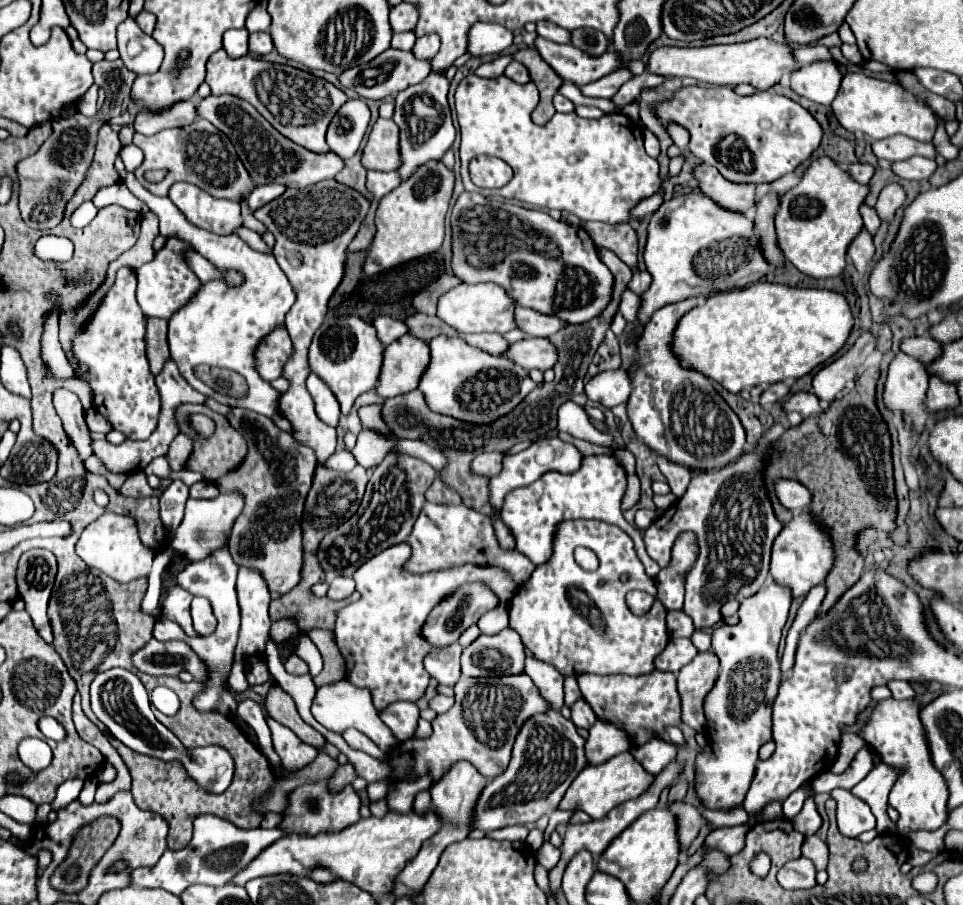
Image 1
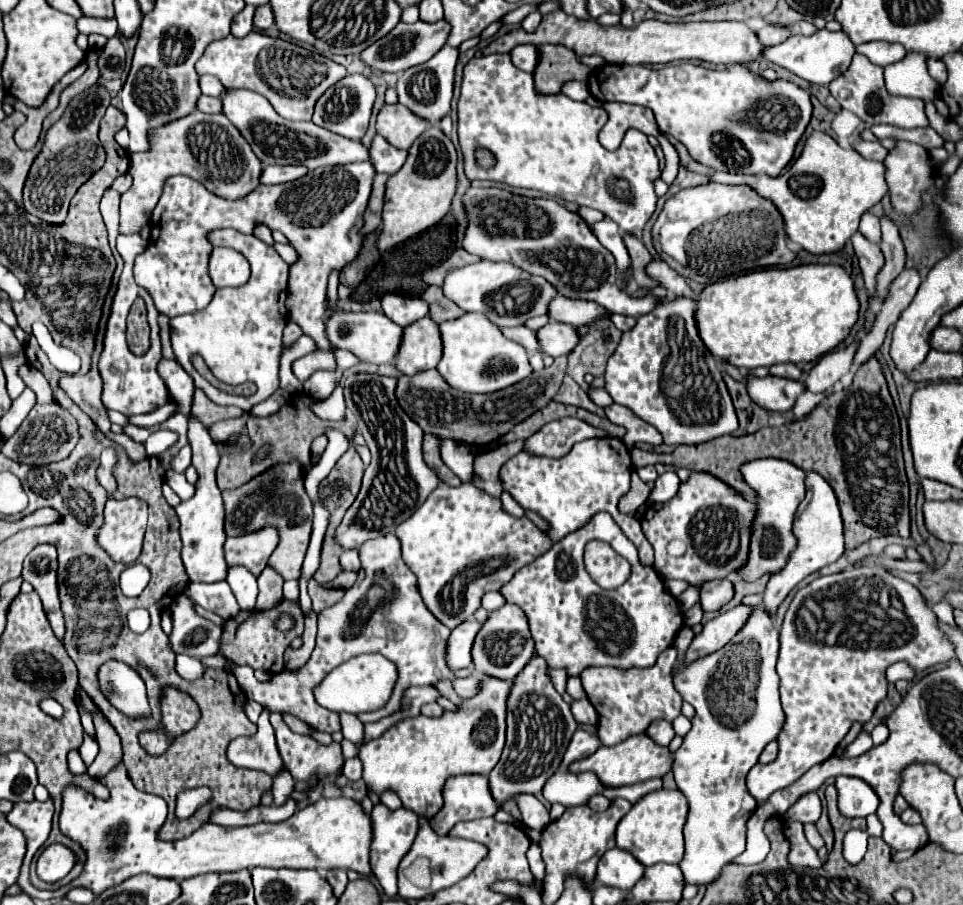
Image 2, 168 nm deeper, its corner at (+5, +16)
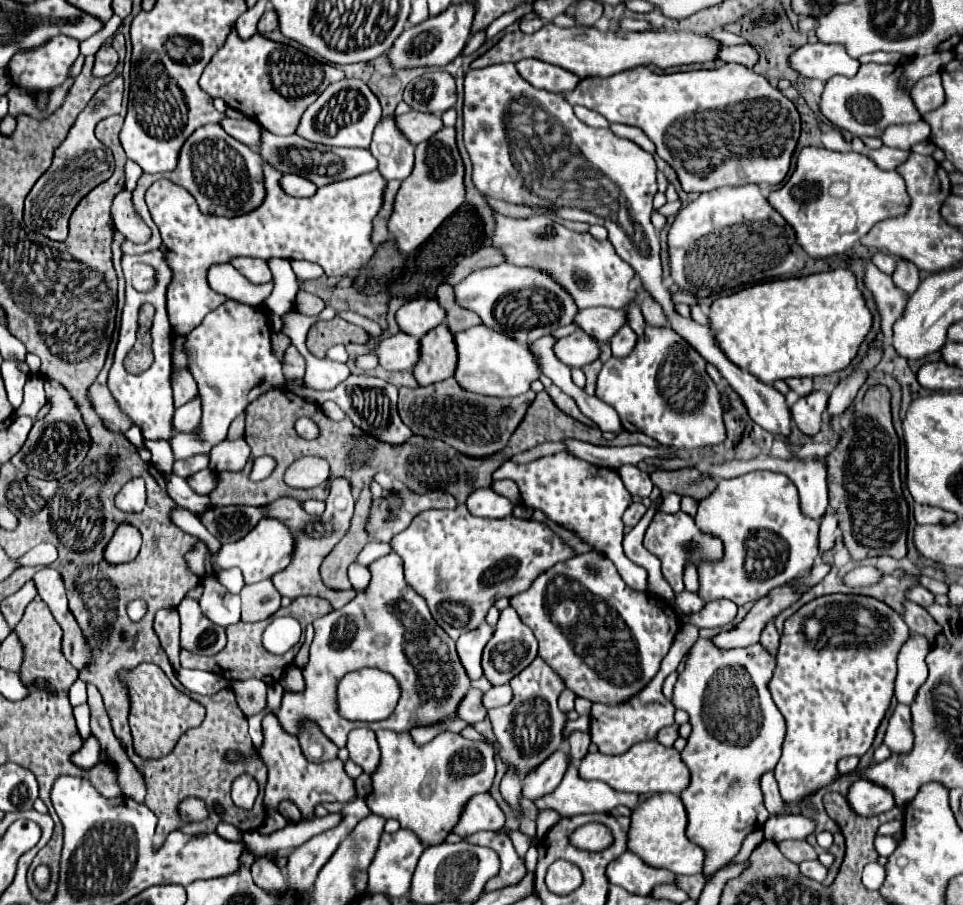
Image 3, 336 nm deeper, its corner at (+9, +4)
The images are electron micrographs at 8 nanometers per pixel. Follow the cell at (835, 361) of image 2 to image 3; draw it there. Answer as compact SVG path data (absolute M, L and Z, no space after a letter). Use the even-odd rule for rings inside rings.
M814 390L810 396L800 398L792 408L792 422L808 436L814 436L822 424L822 412L826 410L828 394L824 390Z

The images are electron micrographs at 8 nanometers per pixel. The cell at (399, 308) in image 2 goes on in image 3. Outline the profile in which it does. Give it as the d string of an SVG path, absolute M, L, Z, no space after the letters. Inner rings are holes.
M418 298L406 302L396 312L396 324L400 326L400 330L418 338L442 322L444 322L444 310L438 306L436 300Z

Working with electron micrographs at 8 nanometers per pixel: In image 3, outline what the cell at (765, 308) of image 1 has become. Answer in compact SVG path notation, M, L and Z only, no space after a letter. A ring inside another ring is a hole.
M842 268L802 278L772 280L744 288L730 296L716 298L710 306L708 318L714 338L718 338L718 348L722 348L726 358L738 368L748 370L764 384L796 376L826 376L844 370L856 356L864 336L872 326L872 314L864 304L854 274Z

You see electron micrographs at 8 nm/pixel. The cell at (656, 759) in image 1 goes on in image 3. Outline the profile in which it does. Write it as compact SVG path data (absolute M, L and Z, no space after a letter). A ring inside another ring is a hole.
M678 724L674 726L668 726L668 728L662 728L656 736L656 740L662 744L662 746L672 746L674 740L678 738Z

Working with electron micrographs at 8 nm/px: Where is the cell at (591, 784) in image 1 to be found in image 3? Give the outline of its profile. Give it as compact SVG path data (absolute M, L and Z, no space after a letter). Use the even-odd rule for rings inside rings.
M656 740L638 742L620 756L606 756L600 752L586 754L578 766L578 774L584 780L600 780L614 790L634 794L660 794L660 792L680 794L690 782L690 772L680 760L680 754L674 748L664 748Z

